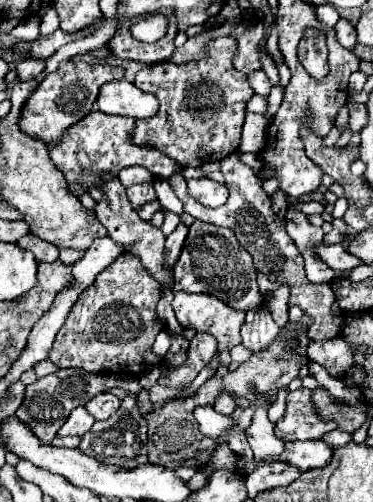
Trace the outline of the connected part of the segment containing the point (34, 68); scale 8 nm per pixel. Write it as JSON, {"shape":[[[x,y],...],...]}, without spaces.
{"shape":[[[22,59],[16,65],[16,73],[18,73],[20,81],[32,81],[44,71],[44,67],[46,67],[46,63],[40,59]]]}

